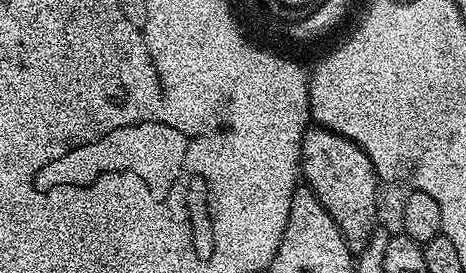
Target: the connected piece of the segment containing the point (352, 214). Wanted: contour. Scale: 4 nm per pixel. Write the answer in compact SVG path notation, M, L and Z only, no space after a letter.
M339 136L339 158L335 170L331 170L329 180L323 186L313 189L319 196L319 204L327 208L331 220L341 229L345 242L350 250L360 252L367 248L372 232L377 223L377 185L379 179L371 160L367 160L367 152L359 148L355 142Z

